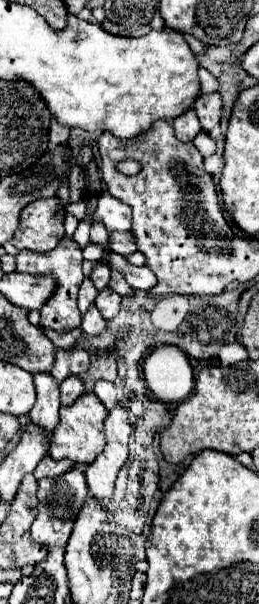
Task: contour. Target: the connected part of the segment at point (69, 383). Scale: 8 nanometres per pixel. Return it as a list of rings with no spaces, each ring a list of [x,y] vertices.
[[[69,376],[67,380],[63,380],[59,384],[61,388],[61,404],[63,406],[71,406],[81,394],[83,394],[83,382],[77,378],[77,376]]]

